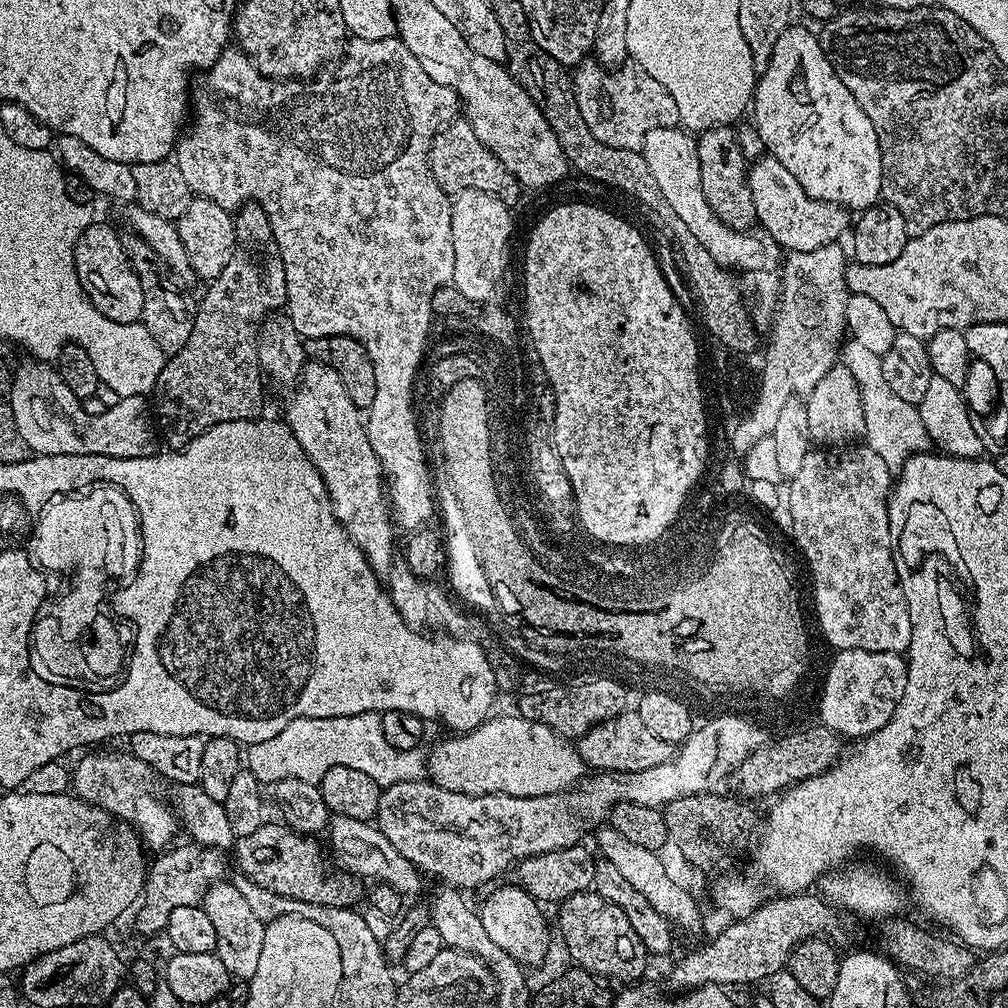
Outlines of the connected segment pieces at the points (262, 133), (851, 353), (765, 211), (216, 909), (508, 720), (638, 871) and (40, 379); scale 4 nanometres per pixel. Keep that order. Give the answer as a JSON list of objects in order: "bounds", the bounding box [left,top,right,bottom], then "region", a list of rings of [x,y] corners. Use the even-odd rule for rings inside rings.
[{"bounds":[174,35,462,530],"region":[[[395,35],[382,38],[381,41],[364,41],[355,38],[347,41],[342,53],[342,59],[331,70],[324,70],[315,78],[305,82],[303,79],[273,80],[260,75],[247,54],[239,47],[228,46],[223,49],[212,65],[203,73],[200,85],[194,88],[194,112],[196,117],[187,125],[186,131],[176,141],[174,162],[178,170],[182,170],[182,179],[186,186],[196,196],[205,196],[218,206],[235,210],[246,203],[255,202],[266,210],[266,218],[270,222],[270,230],[274,230],[274,242],[278,242],[278,250],[282,258],[282,266],[286,270],[286,305],[287,319],[292,320],[298,334],[310,340],[323,336],[349,336],[370,354],[370,362],[374,366],[376,393],[374,402],[366,416],[366,425],[370,444],[374,453],[380,459],[383,473],[388,479],[388,488],[392,490],[390,506],[394,511],[394,520],[401,528],[415,530],[425,527],[434,512],[434,477],[430,471],[430,462],[421,457],[421,443],[417,443],[416,432],[413,431],[412,414],[409,412],[409,395],[417,383],[416,371],[420,368],[420,359],[424,356],[424,347],[428,344],[428,331],[432,328],[432,299],[434,290],[449,283],[454,274],[454,242],[452,241],[452,200],[449,193],[443,192],[434,182],[432,171],[428,165],[430,146],[437,139],[444,125],[457,119],[462,105],[458,94],[450,86],[442,86],[422,70],[422,66],[414,54]]]},{"bounds":[842,339,930,470],"region":[[[849,339],[842,348],[842,364],[854,374],[856,385],[862,398],[862,414],[864,415],[864,434],[866,447],[874,450],[882,462],[886,462],[893,470],[903,468],[908,457],[922,452],[922,446],[930,446],[926,426],[922,426],[919,407],[910,402],[902,402],[894,390],[886,382],[882,374],[882,362],[878,354],[874,354],[867,346],[862,346],[862,342]],[[912,432],[920,432],[920,440],[912,440]],[[900,448],[904,448],[902,456]]]},{"bounds":[746,155,849,252],"region":[[[762,155],[751,161],[746,173],[759,227],[764,227],[763,231],[781,249],[788,252],[818,250],[819,247],[839,241],[839,236],[849,231],[849,209],[810,198],[810,194],[798,186],[798,178],[794,178],[794,174],[790,174],[790,170],[786,170],[778,158]]]},{"bounds":[202,880,265,982],"region":[[[228,880],[216,881],[205,889],[202,906],[213,923],[216,951],[215,956],[226,967],[228,974],[233,979],[240,979],[247,982],[258,970],[259,955],[262,954],[262,947],[265,941],[265,921],[255,917],[246,902],[243,889],[234,886]]]},{"bounds":[426,714,586,796],"region":[[[513,714],[513,716],[495,716],[493,715],[491,718],[485,720],[483,724],[478,725],[471,732],[449,735],[449,740],[442,741],[433,752],[429,751],[426,756],[427,779],[431,780],[433,784],[442,786],[442,790],[454,790],[458,794],[470,794],[471,796],[498,794],[499,792],[505,792],[507,796],[545,796],[546,794],[554,794],[555,792],[569,791],[569,789],[579,785],[585,779],[586,765],[579,751],[573,745],[571,748],[568,745],[571,743],[565,737],[559,736],[554,730],[550,730],[550,726],[542,726],[538,722],[527,720],[526,717],[519,714]]]},{"bounds":[596,826,700,932],"region":[[[607,826],[601,827],[602,830],[596,836],[596,844],[600,847],[599,855],[607,860],[609,864],[617,867],[618,871],[626,877],[626,882],[638,890],[638,894],[643,894],[646,902],[654,906],[660,914],[672,923],[673,929],[684,932],[696,932],[700,928],[700,908],[696,905],[696,900],[668,873],[666,865],[660,861],[660,852],[651,852],[643,846],[637,846],[635,842],[629,842],[627,838],[622,838],[618,830]]]},{"bounds":[9,364,160,458],"region":[[[46,364],[33,365],[14,372],[9,385],[9,404],[15,428],[31,453],[116,458],[142,458],[159,453],[160,438],[145,397],[124,396],[100,416],[86,414],[82,401],[66,385],[57,369]]]}]

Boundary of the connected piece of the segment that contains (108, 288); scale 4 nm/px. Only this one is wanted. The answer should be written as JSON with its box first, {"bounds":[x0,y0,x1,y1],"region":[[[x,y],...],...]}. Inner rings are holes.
{"bounds":[74,223,142,324],"region":[[[89,223],[78,238],[74,249],[74,266],[78,282],[88,296],[88,300],[106,318],[123,324],[135,324],[142,314],[142,286],[138,274],[130,266],[122,250],[120,232],[108,224]]]}

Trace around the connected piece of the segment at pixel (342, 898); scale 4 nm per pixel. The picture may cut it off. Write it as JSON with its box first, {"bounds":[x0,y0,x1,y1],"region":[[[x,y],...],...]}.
{"bounds":[234,822,361,908],"region":[[[266,822],[258,826],[254,834],[246,834],[237,839],[234,845],[236,864],[245,876],[245,881],[262,886],[274,894],[305,900],[311,904],[350,908],[359,905],[359,900],[361,903],[361,881],[349,872],[333,870],[322,844],[320,849],[319,839],[305,836],[303,832],[295,832],[283,822],[275,823]]]}

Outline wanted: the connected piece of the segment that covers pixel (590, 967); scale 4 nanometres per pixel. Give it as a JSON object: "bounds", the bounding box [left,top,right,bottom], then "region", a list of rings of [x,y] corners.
{"bounds":[557,890,650,984],"region":[[[589,890],[561,901],[557,911],[560,934],[577,967],[610,982],[634,984],[641,981],[638,979],[648,966],[650,953],[621,907]]]}

